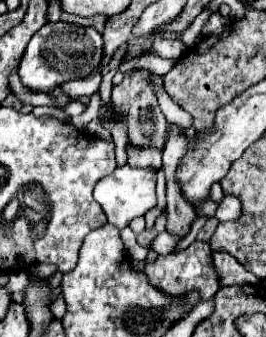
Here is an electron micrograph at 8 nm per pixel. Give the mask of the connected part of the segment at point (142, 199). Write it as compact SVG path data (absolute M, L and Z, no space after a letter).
M128 165L116 167L116 171L100 179L94 187L94 199L102 205L108 223L124 229L134 217L146 215L156 205L156 171L154 169L132 169Z

